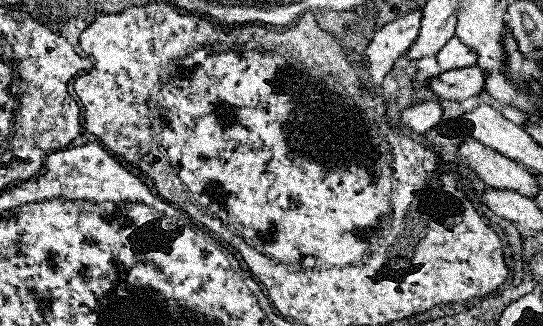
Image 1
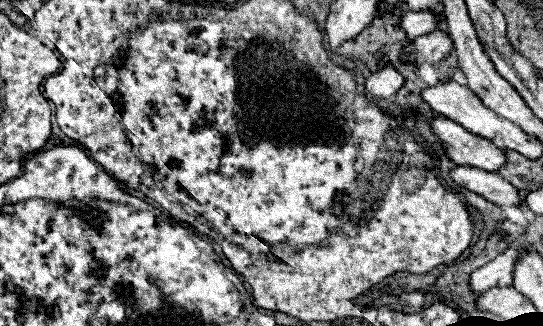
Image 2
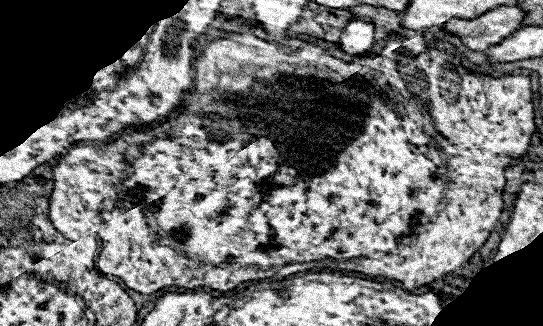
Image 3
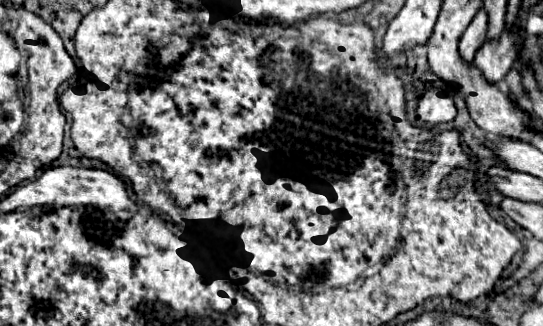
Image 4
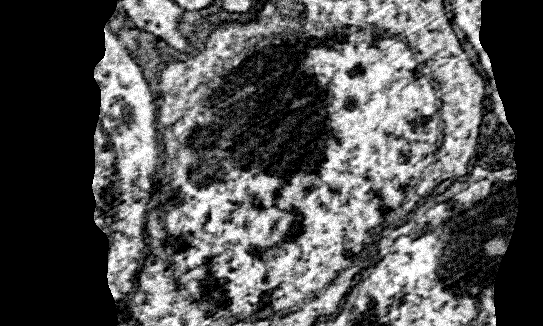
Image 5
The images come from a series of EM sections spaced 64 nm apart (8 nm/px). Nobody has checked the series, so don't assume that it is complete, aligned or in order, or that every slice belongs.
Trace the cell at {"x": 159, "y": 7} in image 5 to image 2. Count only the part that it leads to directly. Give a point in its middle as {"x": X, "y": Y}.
{"x": 354, "y": 9}

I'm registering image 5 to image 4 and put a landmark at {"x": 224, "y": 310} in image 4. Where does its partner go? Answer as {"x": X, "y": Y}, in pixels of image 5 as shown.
{"x": 447, "y": 212}

